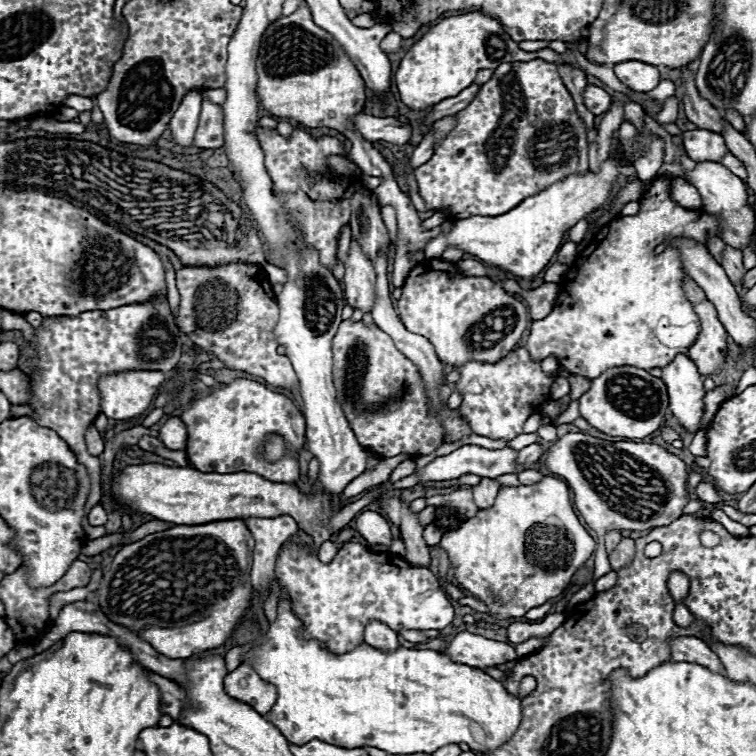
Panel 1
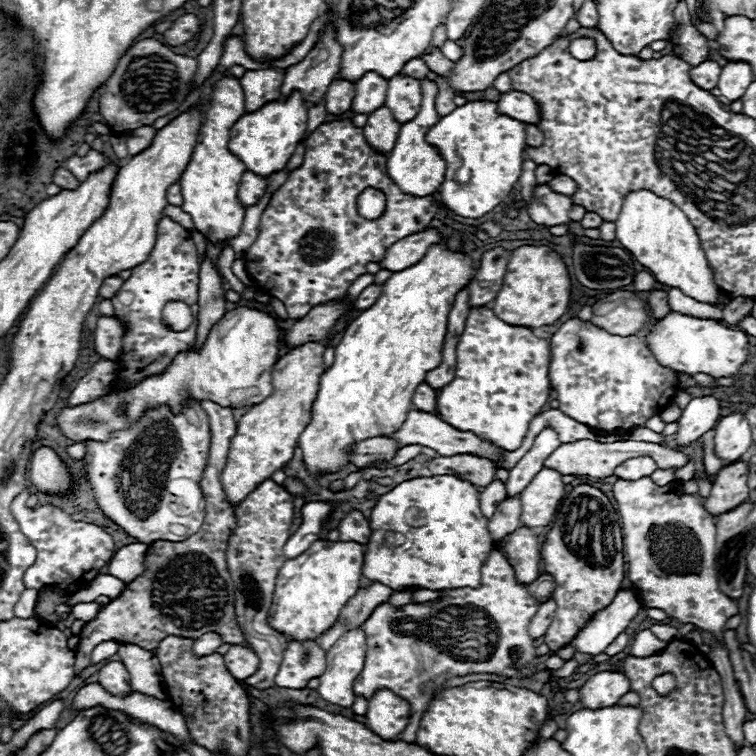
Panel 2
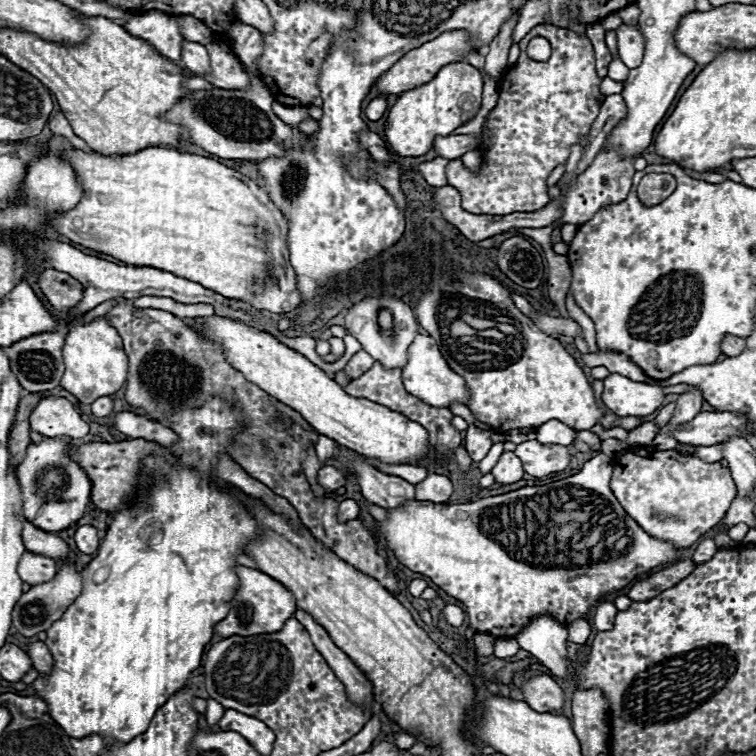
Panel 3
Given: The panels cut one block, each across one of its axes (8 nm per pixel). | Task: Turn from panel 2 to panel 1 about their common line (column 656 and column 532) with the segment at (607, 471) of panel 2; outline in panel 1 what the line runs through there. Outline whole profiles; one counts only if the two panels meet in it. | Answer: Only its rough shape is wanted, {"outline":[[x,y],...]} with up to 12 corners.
{"outline":[[530,444],[518,452],[518,464],[528,470],[544,454],[542,444]]}

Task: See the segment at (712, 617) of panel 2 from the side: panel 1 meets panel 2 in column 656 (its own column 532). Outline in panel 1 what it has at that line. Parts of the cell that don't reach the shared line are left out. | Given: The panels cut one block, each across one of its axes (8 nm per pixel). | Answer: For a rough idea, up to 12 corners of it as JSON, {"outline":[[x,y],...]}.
{"outline":[[568,486],[502,488],[440,546],[512,620],[594,554]]}

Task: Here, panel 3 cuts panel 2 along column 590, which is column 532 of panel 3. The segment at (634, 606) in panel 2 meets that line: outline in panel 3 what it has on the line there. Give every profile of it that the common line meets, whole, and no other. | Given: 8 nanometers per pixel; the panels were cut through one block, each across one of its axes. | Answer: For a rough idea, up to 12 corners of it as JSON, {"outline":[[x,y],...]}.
{"outline":[[536,616],[518,632],[522,650],[572,682],[566,626]]}

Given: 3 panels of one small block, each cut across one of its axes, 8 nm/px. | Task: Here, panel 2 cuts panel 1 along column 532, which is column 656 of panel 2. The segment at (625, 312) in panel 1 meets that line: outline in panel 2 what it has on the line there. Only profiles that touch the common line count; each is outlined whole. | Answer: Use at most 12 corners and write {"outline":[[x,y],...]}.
{"outline":[[670,312],[646,346],[684,374],[732,376],[748,334]]}

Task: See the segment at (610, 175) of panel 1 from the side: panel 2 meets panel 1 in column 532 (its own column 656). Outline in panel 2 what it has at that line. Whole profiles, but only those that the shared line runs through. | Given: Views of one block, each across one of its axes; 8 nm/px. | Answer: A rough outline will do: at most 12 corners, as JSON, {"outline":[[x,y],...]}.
{"outline":[[642,188],[616,240],[666,286],[716,304],[720,290],[686,214]]}

